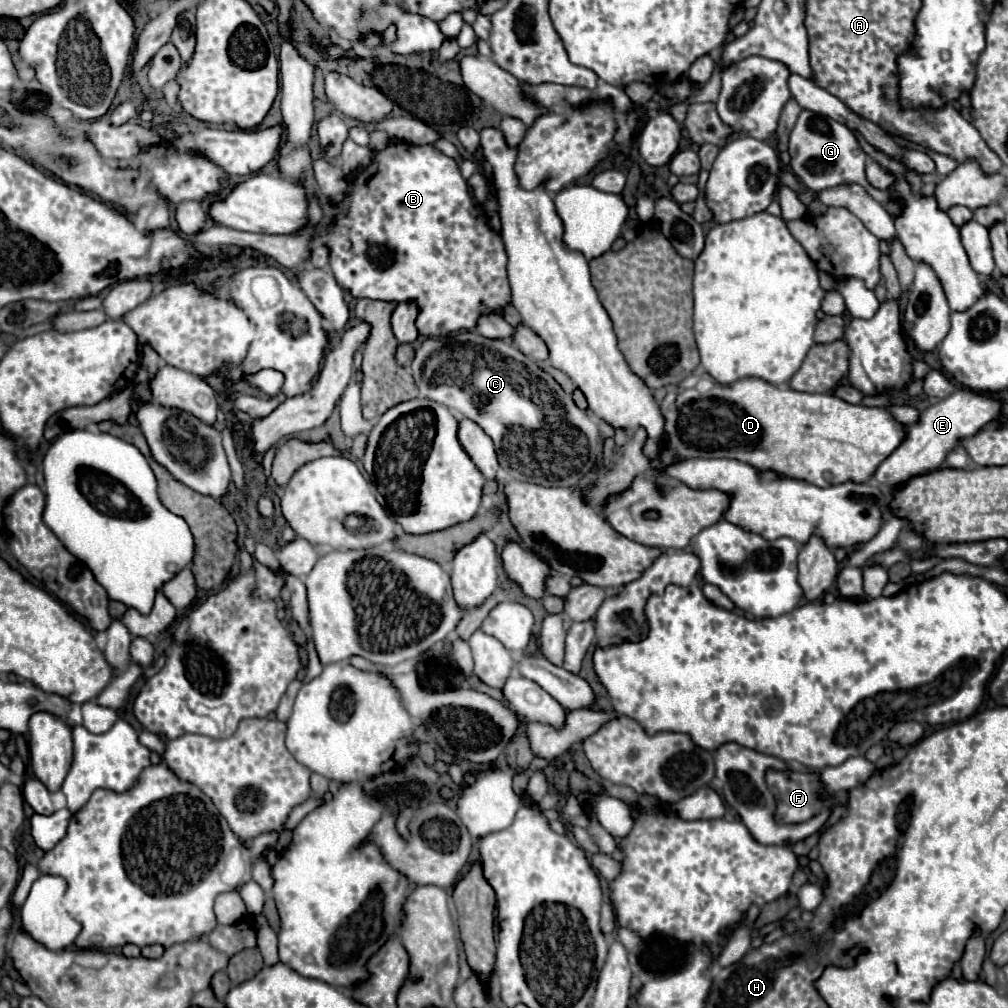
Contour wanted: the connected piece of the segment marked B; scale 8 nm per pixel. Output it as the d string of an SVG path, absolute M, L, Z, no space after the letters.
M390 141L382 151L374 153L372 163L348 177L350 189L344 193L344 199L338 203L330 203L320 193L314 193L318 203L322 205L322 225L318 225L318 241L328 247L330 251L330 269L338 281L338 285L344 291L350 291L354 299L372 299L372 301L390 301L390 303L402 303L402 301L416 301L418 305L418 317L416 317L416 329L424 337L446 337L450 333L458 331L470 331L476 327L478 319L488 313L504 315L504 307L510 305L510 285L506 277L506 253L502 237L488 225L488 217L482 211L482 207L474 201L472 193L468 191L466 179L460 175L458 163L446 155L442 155L434 145L410 145L404 141Z

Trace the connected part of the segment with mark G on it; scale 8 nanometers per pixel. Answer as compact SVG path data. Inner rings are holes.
M802 111L792 133L790 133L790 147L788 153L792 157L790 165L800 181L810 191L824 191L836 187L840 183L852 181L864 185L878 201L886 201L886 193L874 189L866 179L866 153L862 151L856 135L842 123L816 115L812 111Z

